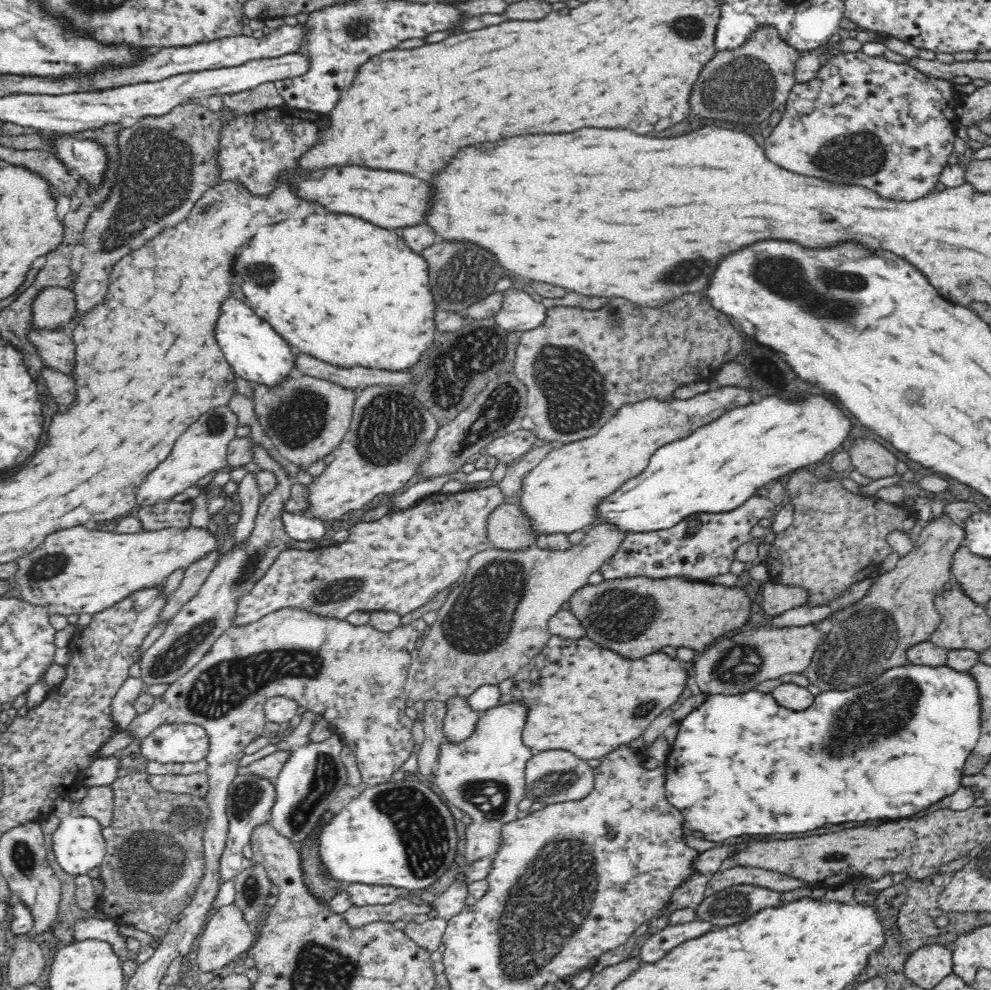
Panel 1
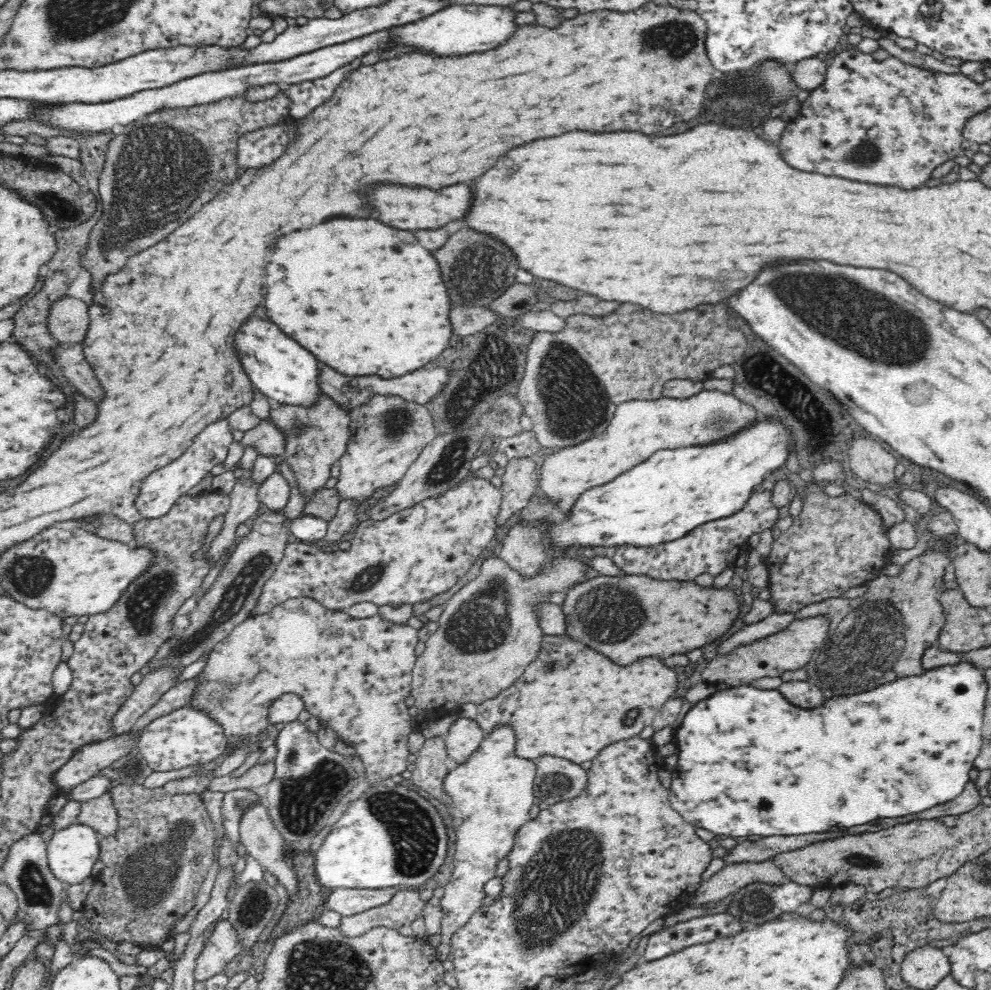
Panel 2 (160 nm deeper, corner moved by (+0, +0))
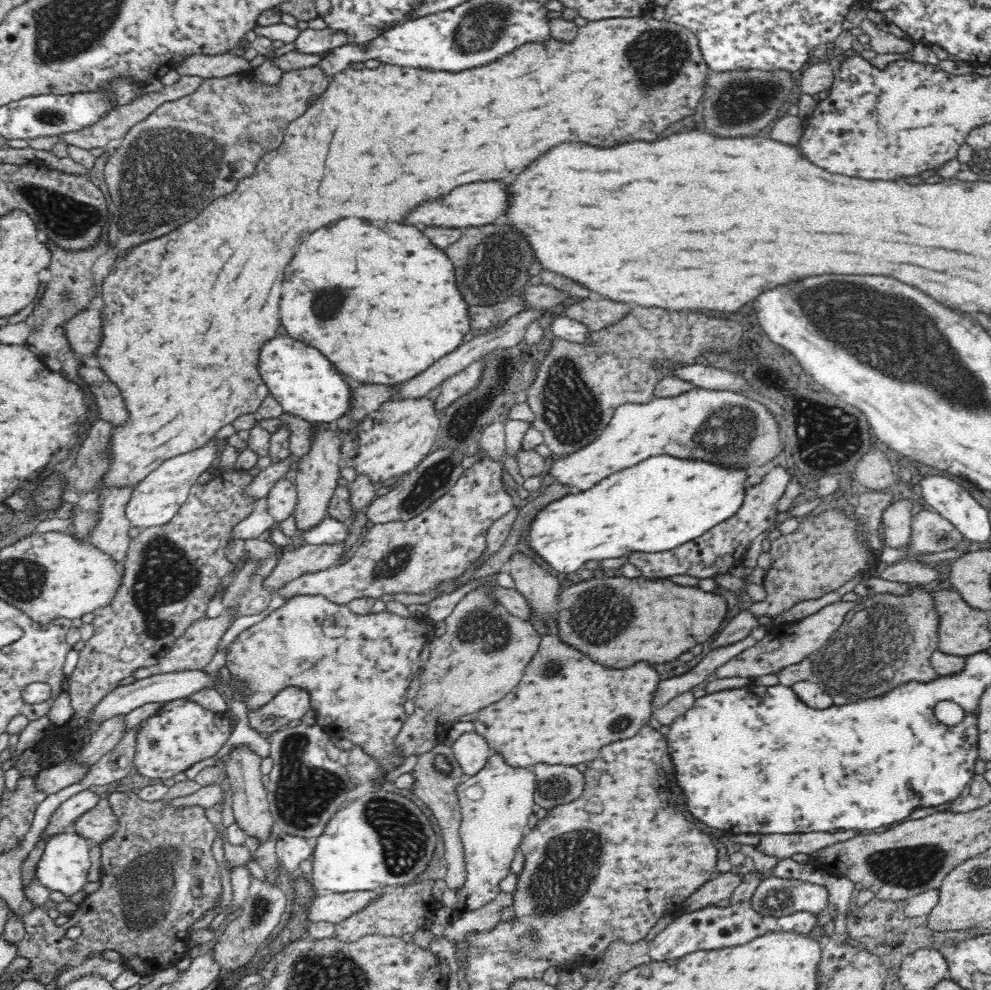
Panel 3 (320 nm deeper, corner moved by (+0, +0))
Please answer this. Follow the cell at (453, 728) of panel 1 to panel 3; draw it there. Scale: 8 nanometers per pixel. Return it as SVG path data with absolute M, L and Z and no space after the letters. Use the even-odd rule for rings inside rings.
M476 731L460 736L451 749L454 751L456 760L463 768L466 777L478 774L478 771L482 770L492 754L486 739L482 738L482 735L478 735Z

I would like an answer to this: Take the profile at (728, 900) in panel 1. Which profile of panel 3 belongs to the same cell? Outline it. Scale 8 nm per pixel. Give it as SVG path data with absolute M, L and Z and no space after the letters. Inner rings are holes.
M765 876L751 897L752 908L760 914L788 916L799 912L812 915L825 914L825 908L833 897L820 884L812 884L792 878Z

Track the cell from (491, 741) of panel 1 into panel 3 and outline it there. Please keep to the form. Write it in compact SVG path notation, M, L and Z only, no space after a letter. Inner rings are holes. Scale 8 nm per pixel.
M492 752L478 774L464 778L457 786L462 813L460 837L466 854L467 879L464 888L457 894L458 908L452 916L453 920L489 904L502 894L500 881L510 874L515 854L529 832L528 818L536 802L536 786L532 770L511 767L496 752Z

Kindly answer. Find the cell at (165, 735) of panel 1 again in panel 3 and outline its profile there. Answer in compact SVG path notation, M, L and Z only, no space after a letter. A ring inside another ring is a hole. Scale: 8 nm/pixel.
M189 698L168 701L136 727L133 766L144 777L168 781L196 762L220 753L230 735L230 724L224 713L212 712Z

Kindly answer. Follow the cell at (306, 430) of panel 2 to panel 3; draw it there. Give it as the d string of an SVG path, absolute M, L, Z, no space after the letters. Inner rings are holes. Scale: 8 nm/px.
M316 423L315 437L311 450L298 460L298 472L293 480L297 489L297 505L294 512L296 531L303 532L318 527L327 517L328 505L338 488L338 479L342 476L341 458L342 435L333 424Z

